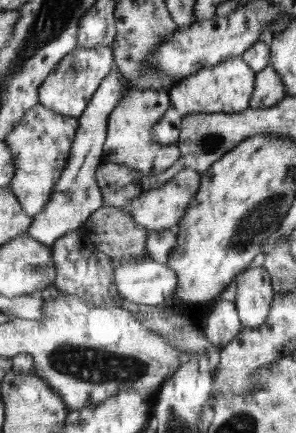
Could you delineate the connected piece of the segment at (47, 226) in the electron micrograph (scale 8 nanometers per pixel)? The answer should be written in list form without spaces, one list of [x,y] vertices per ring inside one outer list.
[[[115,63],[89,100],[87,108],[81,112],[80,116],[77,116],[78,127],[64,171],[58,176],[57,185],[49,197],[49,203],[41,212],[38,212],[38,215],[31,218],[30,225],[25,232],[26,236],[38,241],[38,244],[51,247],[66,232],[76,230],[79,227],[82,228],[88,216],[104,205],[102,193],[98,191],[94,174],[96,167],[102,162],[101,148],[105,141],[106,119],[121,98],[121,92],[123,92],[121,77],[121,72]]]

